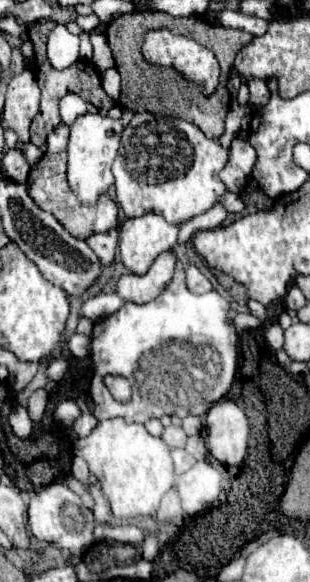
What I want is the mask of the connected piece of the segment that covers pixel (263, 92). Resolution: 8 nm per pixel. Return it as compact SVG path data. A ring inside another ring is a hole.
M249 78L247 80L247 86L249 86L249 92L251 92L251 100L249 104L253 108L261 108L269 102L269 90L267 90L267 84L265 80L259 80L259 78Z

